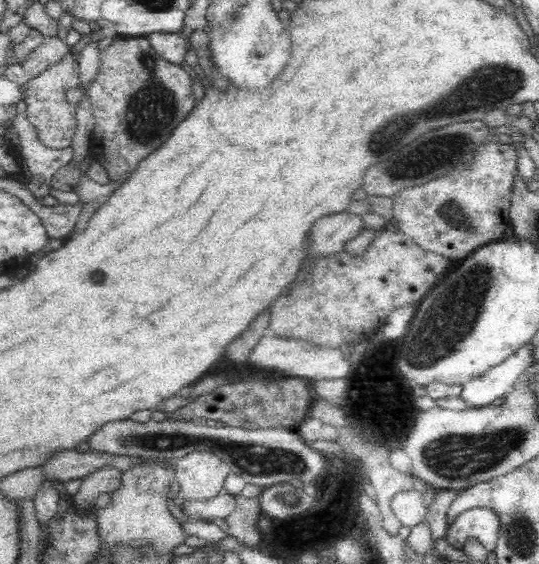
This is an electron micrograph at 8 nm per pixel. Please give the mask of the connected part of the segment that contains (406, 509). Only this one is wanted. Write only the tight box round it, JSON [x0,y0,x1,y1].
[390,489,426,529]

